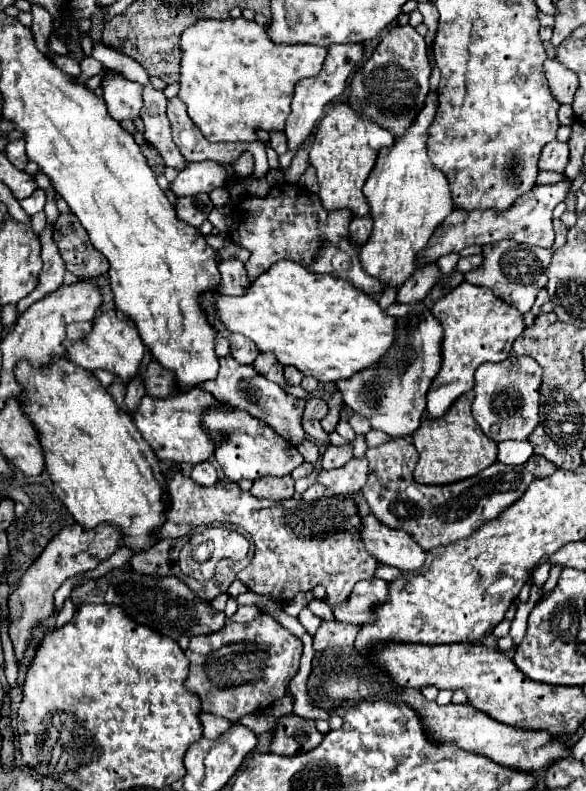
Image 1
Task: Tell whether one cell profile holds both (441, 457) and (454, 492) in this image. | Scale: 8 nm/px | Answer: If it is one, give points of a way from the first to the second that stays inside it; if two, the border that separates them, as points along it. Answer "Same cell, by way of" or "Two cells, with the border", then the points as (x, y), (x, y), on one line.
Two cells, with the border (422, 484), (446, 485), (449, 483), (456, 483), (457, 481), (464, 481), (465, 479), (469, 479), (469, 477), (476, 477), (477, 475)

